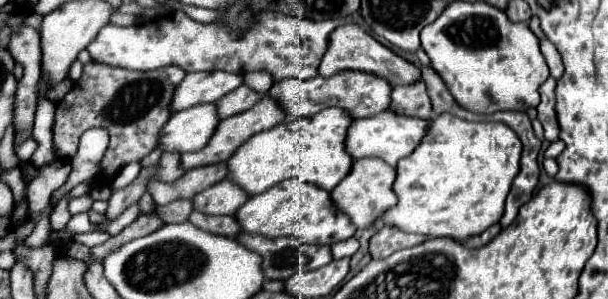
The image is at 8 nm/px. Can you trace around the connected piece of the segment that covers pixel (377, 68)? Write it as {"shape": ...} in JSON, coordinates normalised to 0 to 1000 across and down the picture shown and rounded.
{"shape":[[[567,80],[544,114],[541,161],[525,221],[528,254],[548,254],[564,234],[590,234],[590,241],[617,247],[617,254],[633,261],[643,288],[666,288],[666,274],[686,274],[686,261],[692,261],[692,234],[683,214],[653,187],[646,167],[620,140],[600,100],[594,100],[587,80]]]}

